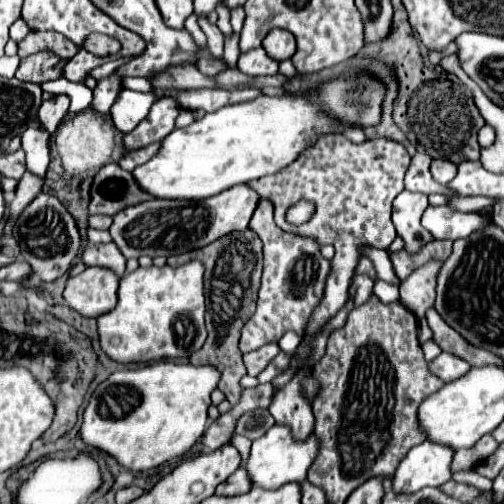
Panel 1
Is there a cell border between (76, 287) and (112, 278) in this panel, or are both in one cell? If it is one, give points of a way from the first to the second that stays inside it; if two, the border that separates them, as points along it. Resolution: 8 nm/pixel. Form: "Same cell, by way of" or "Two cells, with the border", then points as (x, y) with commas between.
Same cell, by way of (109, 287)

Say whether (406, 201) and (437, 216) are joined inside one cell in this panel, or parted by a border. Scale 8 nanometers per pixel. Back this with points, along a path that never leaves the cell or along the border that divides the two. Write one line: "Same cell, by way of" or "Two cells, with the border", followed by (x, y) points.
Two cells, with the border (429, 205), (422, 215), (421, 224), (426, 231), (430, 232), (433, 240)

